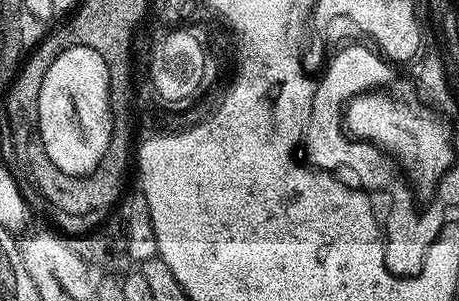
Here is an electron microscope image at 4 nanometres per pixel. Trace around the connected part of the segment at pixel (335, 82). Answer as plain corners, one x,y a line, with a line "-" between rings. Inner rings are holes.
348,45
329,60
327,67
321,72
322,77
317,80
314,93
314,103
311,104
311,113
308,116
307,127
302,134
302,149
306,151
305,160
321,172
336,173
346,169
360,182
363,188
371,192
386,189
392,185
392,199
403,202
407,193
407,184
396,181
398,167
395,160
379,146
363,139
352,143
344,136
342,127
343,111
348,101
364,92
381,88
392,77
391,64
373,48
362,45

